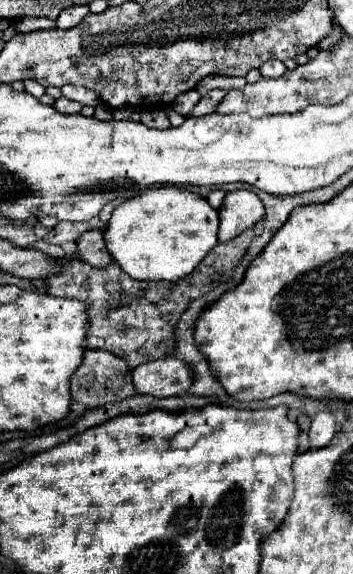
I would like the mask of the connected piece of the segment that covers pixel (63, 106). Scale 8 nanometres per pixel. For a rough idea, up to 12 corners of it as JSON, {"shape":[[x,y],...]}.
{"shape":[[58,98],[54,108],[64,114],[78,114],[80,102]]}

